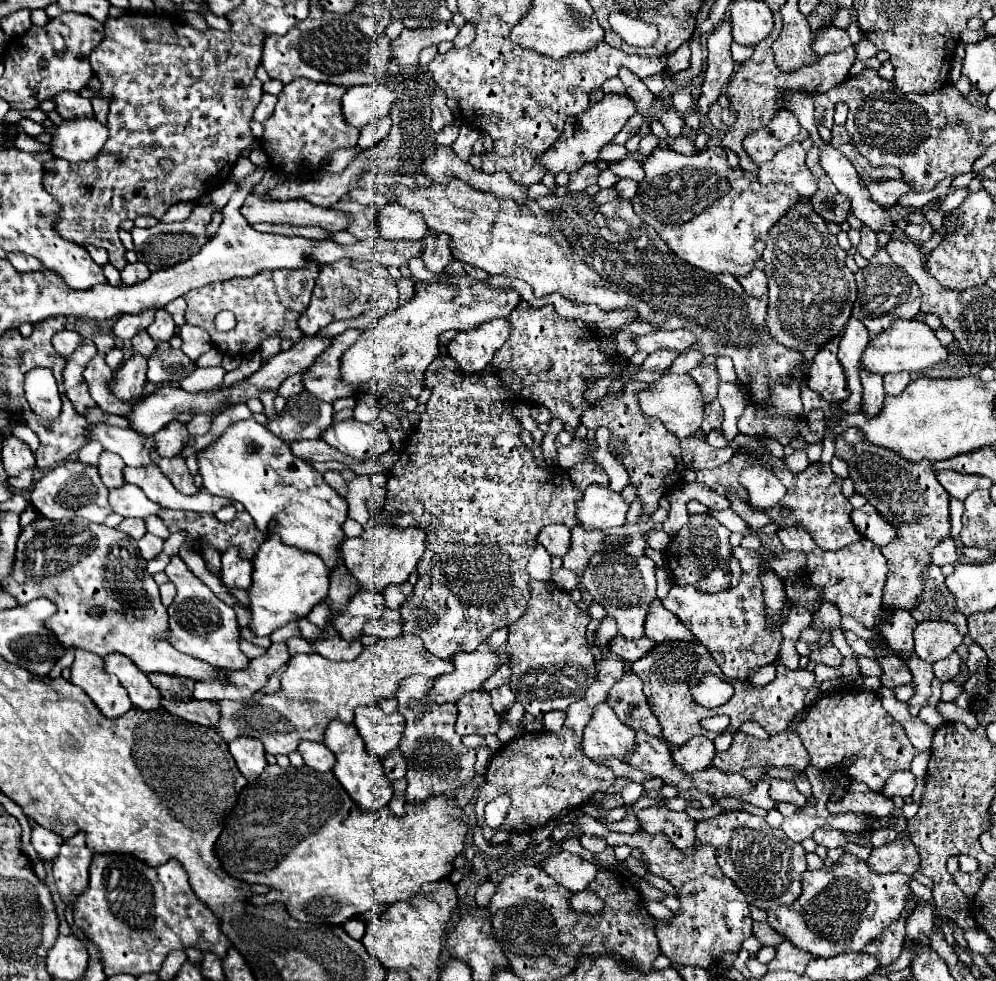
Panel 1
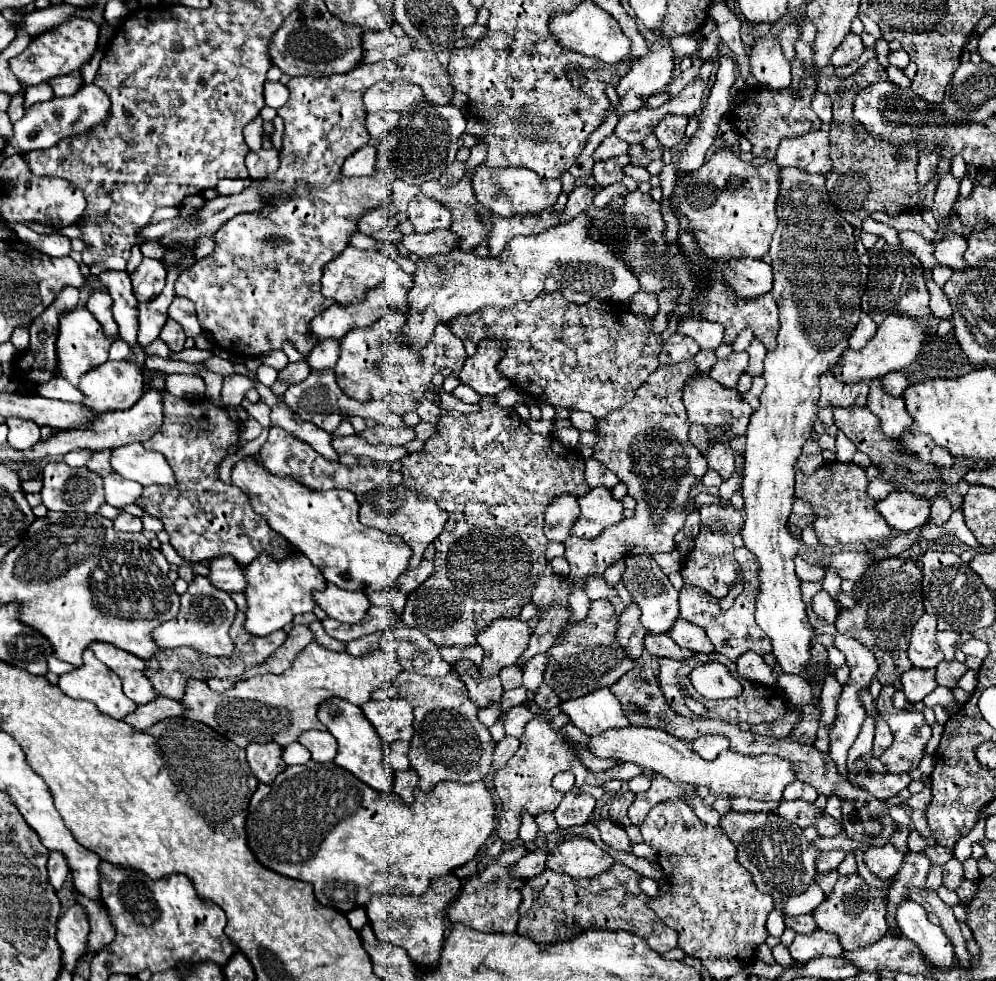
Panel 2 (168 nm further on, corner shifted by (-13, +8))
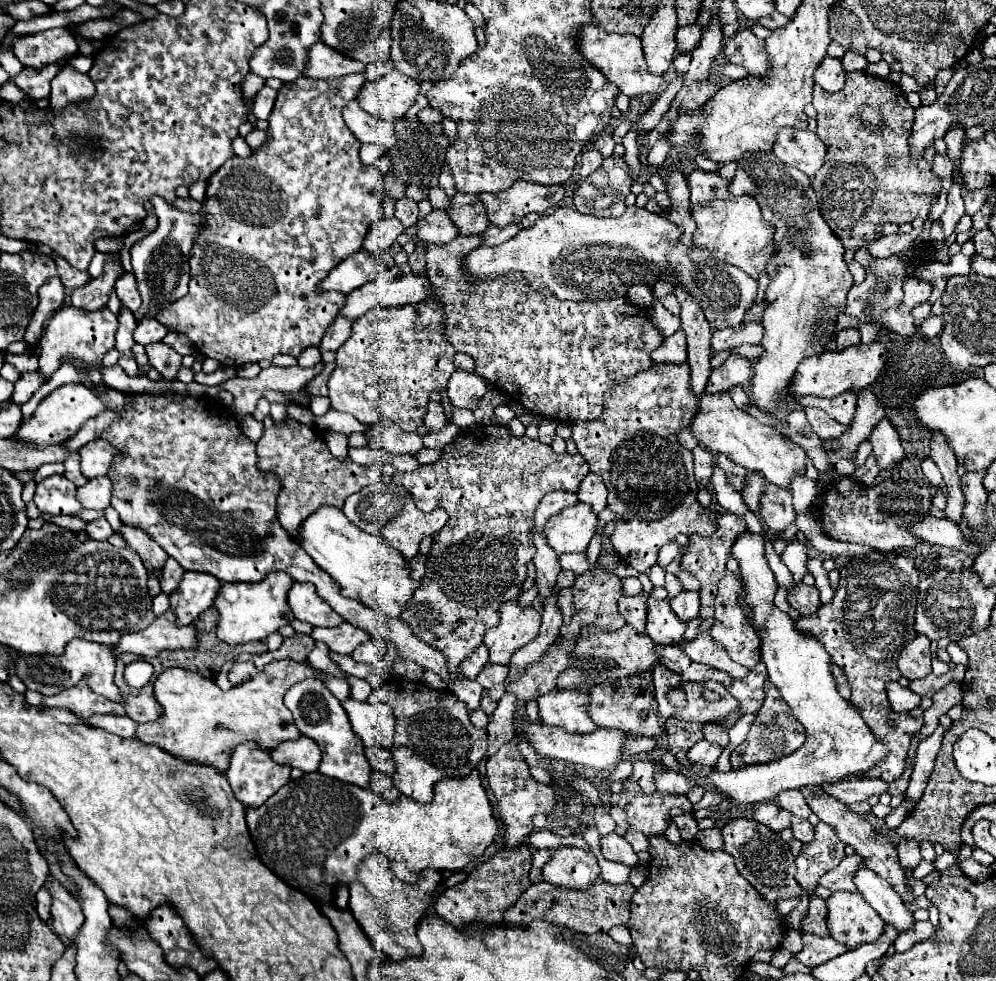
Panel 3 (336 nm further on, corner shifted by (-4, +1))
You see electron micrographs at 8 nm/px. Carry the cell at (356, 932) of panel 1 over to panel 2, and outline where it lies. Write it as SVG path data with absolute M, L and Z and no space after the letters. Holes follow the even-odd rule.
M356 907L354 911L348 911L348 921L350 921L350 925L356 929L356 931L360 931L366 923L368 923L368 917L366 917L366 911L364 911L364 907Z

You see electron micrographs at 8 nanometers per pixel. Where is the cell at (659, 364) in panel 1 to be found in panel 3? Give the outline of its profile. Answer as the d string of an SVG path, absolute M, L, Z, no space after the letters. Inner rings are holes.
M683 330L665 338L663 344L651 352L655 364L683 364L687 362L687 342Z

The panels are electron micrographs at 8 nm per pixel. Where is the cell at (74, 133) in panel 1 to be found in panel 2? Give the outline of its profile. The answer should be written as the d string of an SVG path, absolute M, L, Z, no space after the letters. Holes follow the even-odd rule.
M84 83L80 93L74 93L72 97L52 97L50 101L34 103L28 109L28 113L12 125L14 127L14 135L12 137L4 137L2 155L4 157L20 155L24 151L22 147L46 149L46 147L56 145L64 137L86 133L94 125L100 125L100 123L104 123L108 119L108 109L110 109L108 95L100 87L96 87L94 83Z

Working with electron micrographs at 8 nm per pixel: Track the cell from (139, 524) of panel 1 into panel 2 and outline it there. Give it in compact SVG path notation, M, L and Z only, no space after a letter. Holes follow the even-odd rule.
M120 511L120 515L116 519L112 519L112 523L114 523L116 531L124 531L124 533L128 533L128 531L130 533L132 531L142 531L140 519L134 517L134 515L130 515L130 513L124 513L124 511Z

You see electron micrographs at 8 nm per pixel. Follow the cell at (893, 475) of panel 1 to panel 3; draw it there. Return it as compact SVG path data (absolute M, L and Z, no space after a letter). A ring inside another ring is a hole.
M805 408L805 414L807 414L807 420L809 420L811 428L815 430L815 434L823 440L835 440L843 432L849 430L849 426L839 424L837 420L833 420L827 412L823 412L819 408Z

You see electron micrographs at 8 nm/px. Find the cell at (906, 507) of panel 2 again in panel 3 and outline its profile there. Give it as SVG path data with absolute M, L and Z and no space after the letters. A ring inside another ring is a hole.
M925 516L923 520L909 524L907 530L909 530L911 534L919 536L919 538L925 540L925 542L961 550L961 552L965 552L965 554L971 554L971 558L975 558L975 556L979 554L977 542L967 542L967 538L965 538L963 532L959 530L959 526L957 526L953 520L949 520L949 518Z

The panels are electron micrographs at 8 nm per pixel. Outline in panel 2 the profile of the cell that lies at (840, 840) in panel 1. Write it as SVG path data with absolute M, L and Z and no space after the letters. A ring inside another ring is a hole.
M820 815L816 817L816 831L820 837L834 837L840 833L840 825L838 821L834 821L830 815Z

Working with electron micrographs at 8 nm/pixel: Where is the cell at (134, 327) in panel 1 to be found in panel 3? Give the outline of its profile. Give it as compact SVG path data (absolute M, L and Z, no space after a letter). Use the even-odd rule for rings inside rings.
M141 318L141 320L137 320L133 338L139 344L151 344L151 342L163 340L165 334L167 334L167 328L161 322L157 322L155 318Z

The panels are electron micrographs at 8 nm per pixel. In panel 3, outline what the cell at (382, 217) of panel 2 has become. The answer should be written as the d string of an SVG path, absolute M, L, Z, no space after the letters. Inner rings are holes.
M393 216L393 218L379 218L375 224L369 226L367 236L363 240L363 248L375 254L381 254L383 250L387 250L397 236L403 232L403 224Z

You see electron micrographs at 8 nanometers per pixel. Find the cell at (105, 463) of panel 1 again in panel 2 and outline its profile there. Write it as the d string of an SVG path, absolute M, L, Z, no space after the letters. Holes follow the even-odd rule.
M98 451L98 453L94 453L88 459L86 467L90 471L94 471L96 475L100 475L100 477L104 477L106 473L112 473L112 467L110 467L110 451Z

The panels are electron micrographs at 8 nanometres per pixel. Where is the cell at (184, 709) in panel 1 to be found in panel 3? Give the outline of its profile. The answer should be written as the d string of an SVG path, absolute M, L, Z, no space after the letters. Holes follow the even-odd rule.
M101 714L91 716L87 720L87 724L97 726L97 728L103 728L103 730L107 730L111 734L121 736L121 738L133 738L135 736L135 728L139 726L129 716L101 716Z

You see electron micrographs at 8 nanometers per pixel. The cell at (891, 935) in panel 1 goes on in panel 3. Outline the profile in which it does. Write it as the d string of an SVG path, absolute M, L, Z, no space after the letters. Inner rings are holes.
M901 840L897 844L897 852L899 852L899 862L901 868L905 872L911 872L913 868L917 868L917 864L921 862L921 854L919 854L919 842L917 840Z

